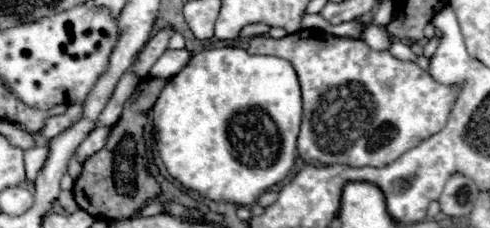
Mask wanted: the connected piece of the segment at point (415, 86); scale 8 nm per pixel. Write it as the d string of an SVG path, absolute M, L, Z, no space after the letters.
M299 30L299 32L289 34L285 38L279 38L279 40L269 38L269 36L253 36L247 42L247 52L249 54L271 54L271 56L279 56L279 58L285 58L285 60L289 60L293 64L293 68L295 68L295 72L299 76L299 82L301 82L301 92L303 92L303 122L301 122L301 132L299 132L299 138L297 138L297 152L299 152L299 156L307 164L315 164L315 166L333 164L333 162L345 162L349 166L387 166L389 162L397 160L403 152L407 152L413 146L421 144L425 138L437 134L447 124L449 112L451 112L451 108L455 104L455 98L457 98L457 92L459 92L457 86L447 86L447 84L441 84L441 82L433 80L415 62L401 62L395 56L391 56L387 50L377 52L377 50L369 48L359 38L339 38L339 36L327 34L323 30Z

